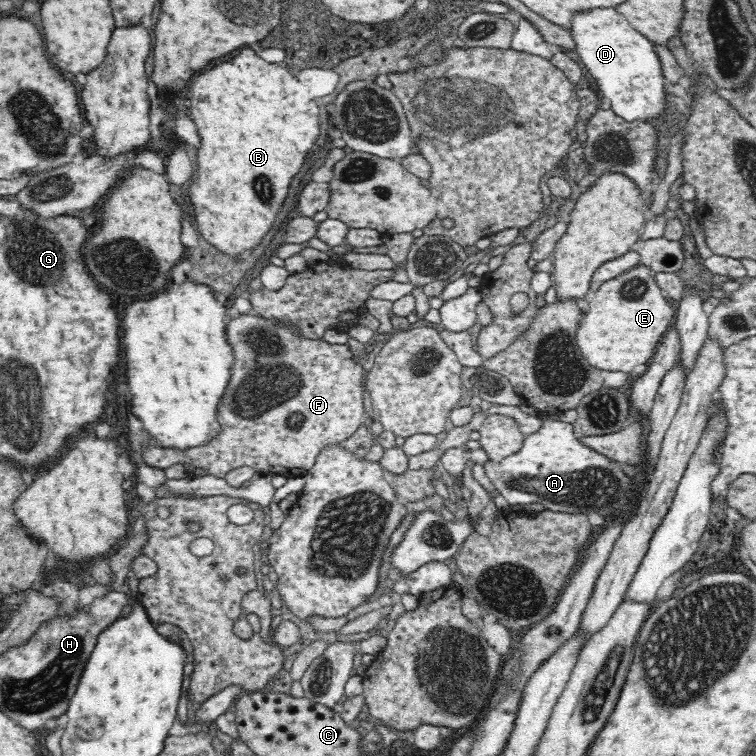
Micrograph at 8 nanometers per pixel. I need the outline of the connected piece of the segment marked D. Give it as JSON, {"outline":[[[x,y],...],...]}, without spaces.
{"outline":[[[586,8],[580,12],[574,12],[571,18],[569,31],[574,41],[576,54],[598,84],[600,98],[610,102],[614,115],[632,122],[636,119],[644,120],[663,114],[664,106],[670,102],[664,89],[665,78],[662,65],[650,39],[638,32],[615,8]]]}

